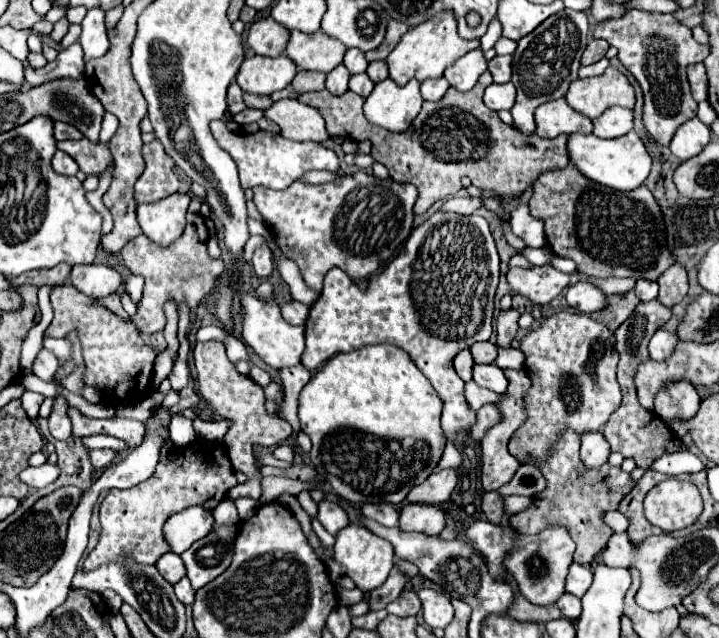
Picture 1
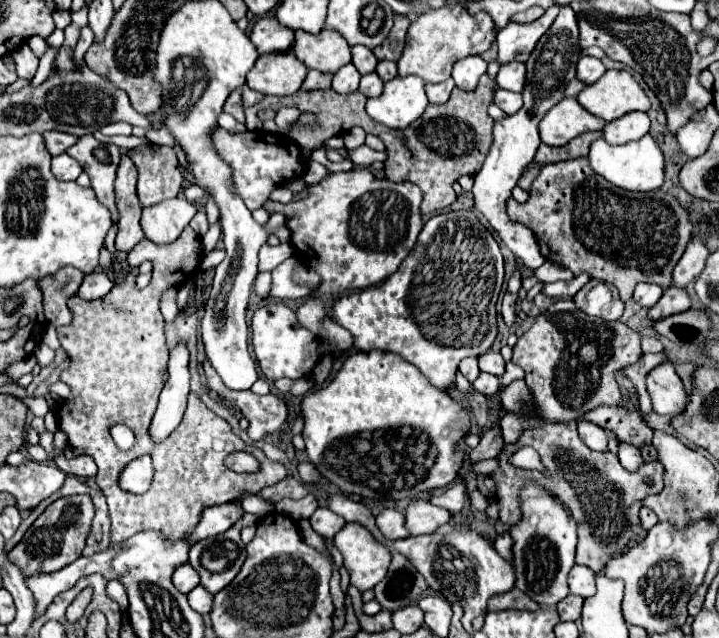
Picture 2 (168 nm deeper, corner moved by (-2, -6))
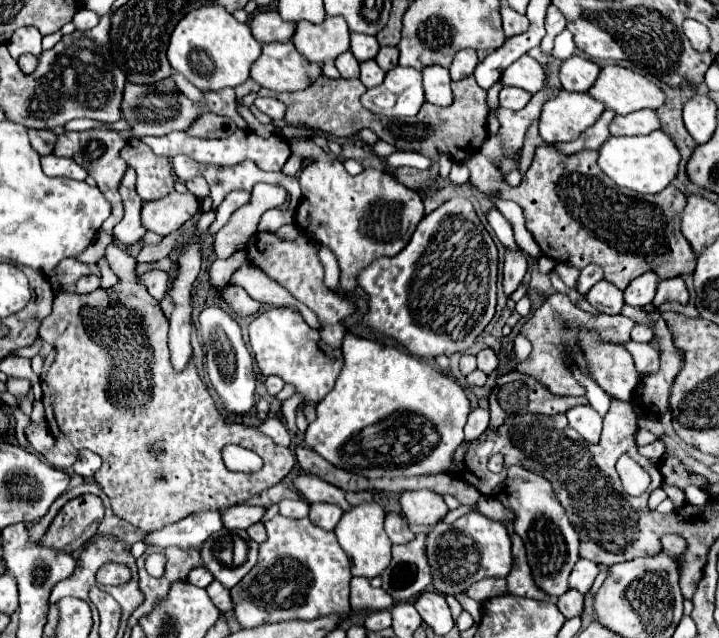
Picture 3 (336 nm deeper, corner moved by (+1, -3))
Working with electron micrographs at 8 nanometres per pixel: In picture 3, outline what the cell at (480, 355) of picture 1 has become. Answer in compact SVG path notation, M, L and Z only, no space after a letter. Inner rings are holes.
M485 348L485 350L481 350L481 352L477 354L477 368L479 368L481 372L491 374L491 372L497 370L497 366L499 366L499 358L495 356L495 352L493 352L491 348Z

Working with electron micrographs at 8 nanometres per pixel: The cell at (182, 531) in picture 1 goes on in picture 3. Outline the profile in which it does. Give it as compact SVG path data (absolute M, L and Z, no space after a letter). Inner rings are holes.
M235 504L235 506L229 506L229 508L221 510L221 522L223 522L223 528L227 528L227 530L237 530L237 528L245 530L251 524L259 522L263 512L265 510L261 506Z

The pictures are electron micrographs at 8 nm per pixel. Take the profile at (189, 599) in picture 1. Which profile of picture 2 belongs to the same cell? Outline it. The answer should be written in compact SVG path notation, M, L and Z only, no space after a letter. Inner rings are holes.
M198 585L196 589L192 589L192 591L188 593L188 603L190 603L190 607L192 607L194 611L202 613L202 615L208 615L208 613L210 613L210 609L212 609L212 599L214 599L214 595L210 595L210 591L204 589L202 585Z

